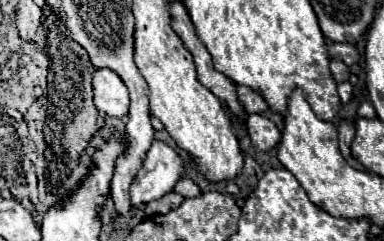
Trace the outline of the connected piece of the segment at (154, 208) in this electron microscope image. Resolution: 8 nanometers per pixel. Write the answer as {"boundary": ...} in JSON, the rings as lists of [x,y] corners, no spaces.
{"boundary":[[[168,192],[166,196],[162,196],[162,198],[158,198],[158,200],[152,200],[152,202],[148,202],[148,204],[146,204],[146,208],[144,208],[144,212],[146,212],[148,216],[154,216],[154,214],[168,214],[170,210],[178,208],[182,202],[184,202],[184,198],[182,198],[180,194]]]}

